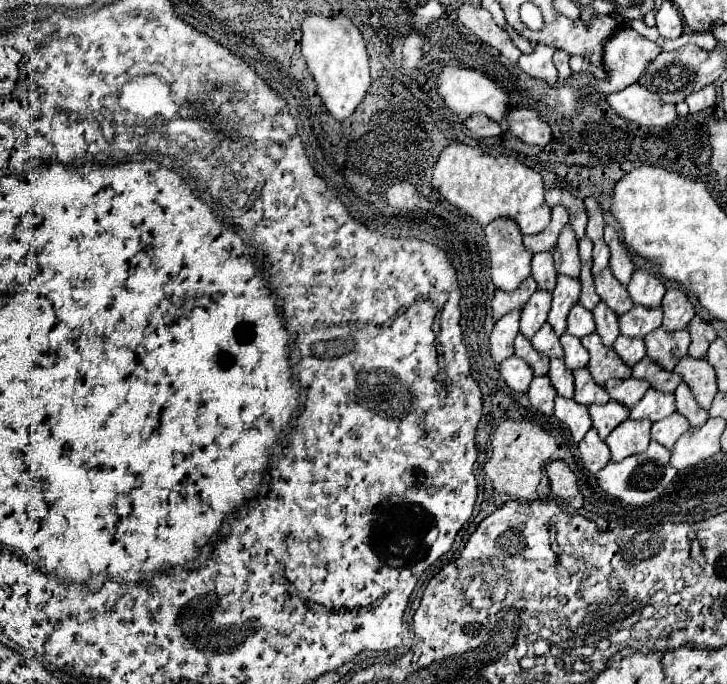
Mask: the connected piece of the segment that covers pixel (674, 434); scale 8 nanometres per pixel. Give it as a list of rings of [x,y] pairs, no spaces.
[[[673,412],[671,416],[663,418],[663,420],[657,420],[651,428],[651,438],[661,442],[663,446],[669,446],[673,448],[673,444],[677,442],[677,438],[689,430],[689,420],[685,416],[681,416],[679,412]]]

